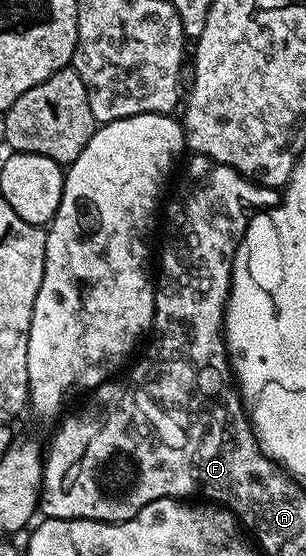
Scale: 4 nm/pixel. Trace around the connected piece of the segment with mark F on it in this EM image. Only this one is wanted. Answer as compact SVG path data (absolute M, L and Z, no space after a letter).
M193 154L191 158L180 179L176 200L168 207L160 279L158 275L154 283L156 336L148 347L140 376L130 380L128 387L117 381L103 383L87 396L88 404L81 411L65 414L59 420L60 428L53 433L52 444L44 455L44 483L40 486L38 508L41 516L125 523L154 501L184 501L189 498L187 495L205 495L205 500L223 505L236 516L244 507L256 507L256 479L280 479L285 472L261 451L252 432L223 337L232 266L248 220L255 212L278 206L282 195L275 187L263 187L239 175L230 165L215 163L204 155Z

